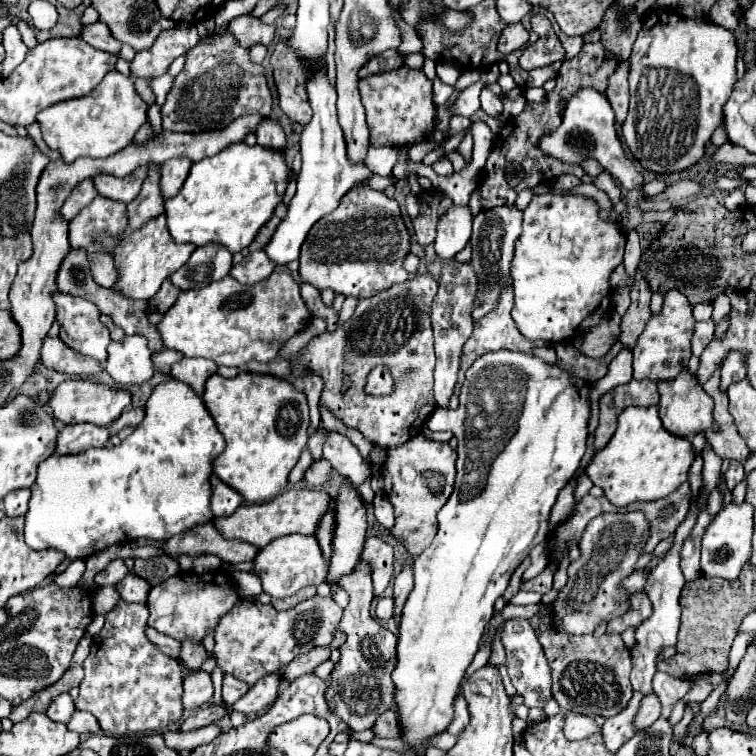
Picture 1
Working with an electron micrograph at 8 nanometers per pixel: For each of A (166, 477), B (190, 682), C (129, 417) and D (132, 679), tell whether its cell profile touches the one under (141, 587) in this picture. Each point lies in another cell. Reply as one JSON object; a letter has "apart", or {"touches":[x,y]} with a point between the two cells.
{"A":"apart","B":"apart","C":"apart","D":{"touches":[132,602]}}

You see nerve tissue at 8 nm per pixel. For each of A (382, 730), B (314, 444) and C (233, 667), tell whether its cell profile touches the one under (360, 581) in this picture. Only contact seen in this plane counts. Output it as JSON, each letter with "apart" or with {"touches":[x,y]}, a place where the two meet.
{"A":{"touches":[380,715]},"B":"apart","C":{"touches":[340,619]}}

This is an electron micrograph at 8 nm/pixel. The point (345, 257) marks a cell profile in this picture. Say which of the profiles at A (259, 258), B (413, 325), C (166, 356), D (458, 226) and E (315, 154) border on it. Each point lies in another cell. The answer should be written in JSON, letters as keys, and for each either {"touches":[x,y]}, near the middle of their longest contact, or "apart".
{"A":"apart","B":{"touches":[386,289]},"C":"apart","D":"apart","E":{"touches":[323,216]}}

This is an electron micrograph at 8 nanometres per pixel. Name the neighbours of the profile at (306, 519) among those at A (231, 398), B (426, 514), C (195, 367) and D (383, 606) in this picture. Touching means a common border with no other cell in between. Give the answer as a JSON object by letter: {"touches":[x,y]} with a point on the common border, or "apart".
{"A":{"touches":[268,499]},"B":"apart","C":"apart","D":"apart"}

